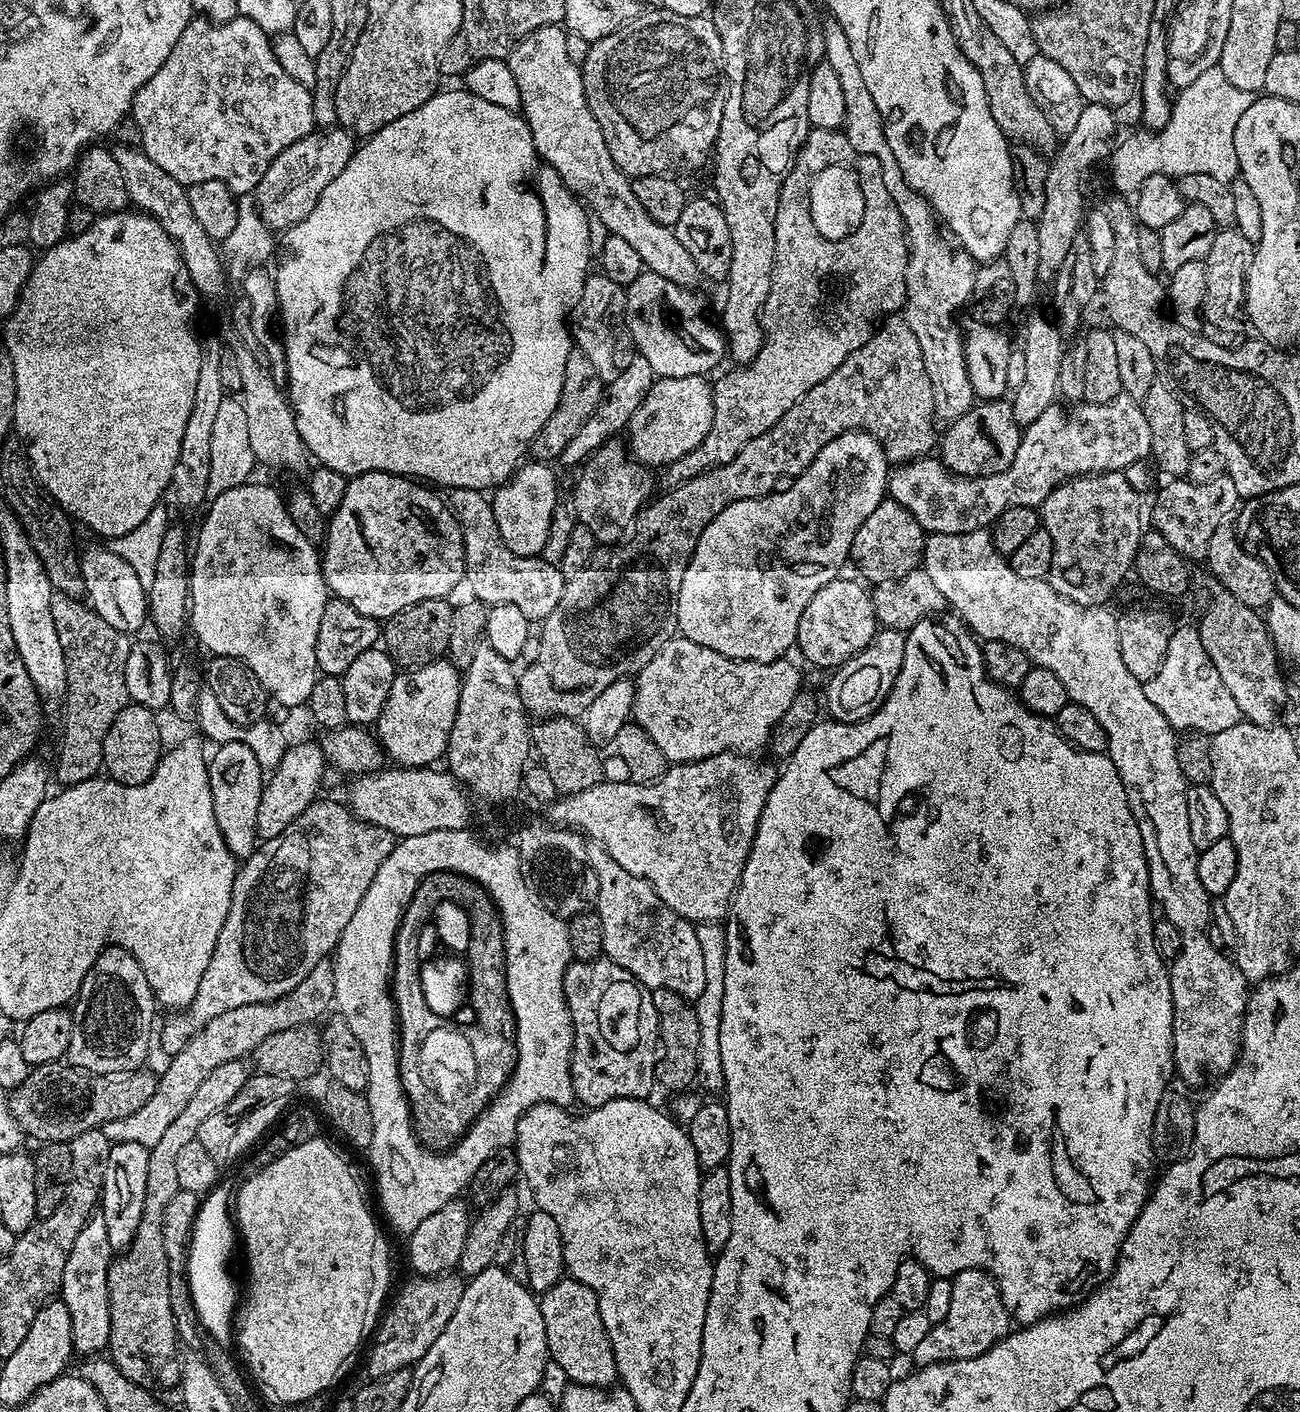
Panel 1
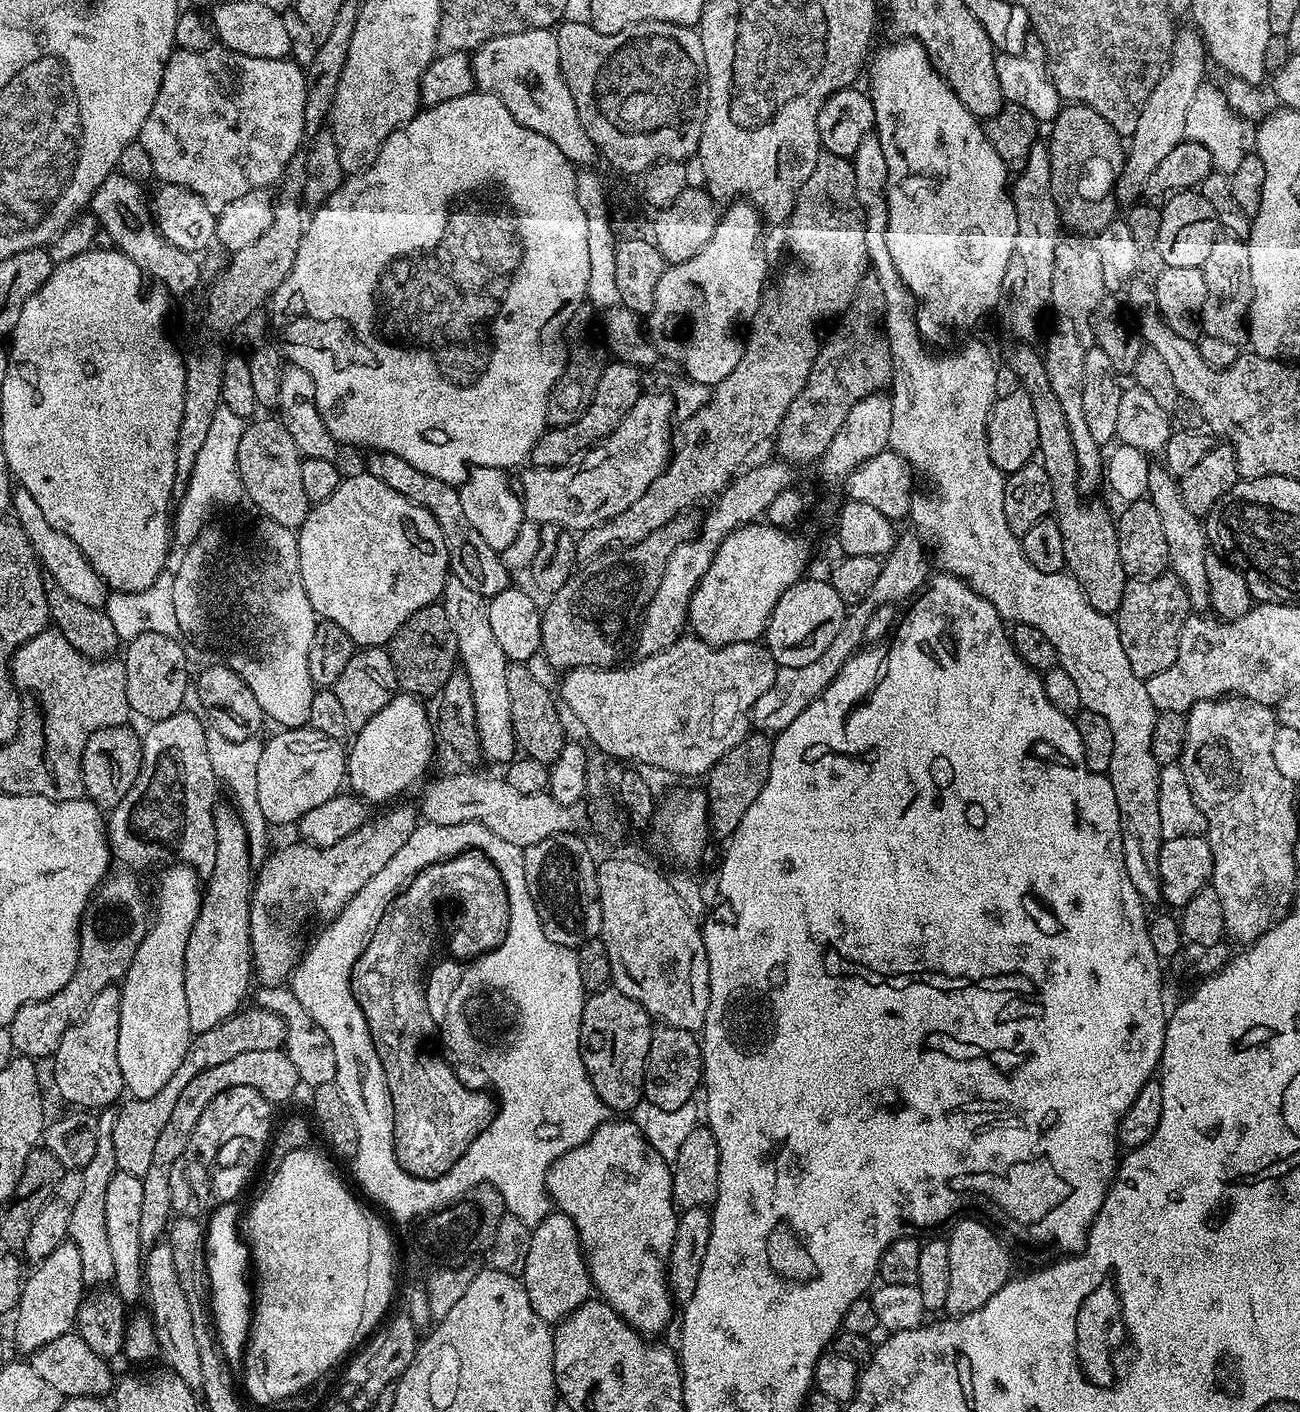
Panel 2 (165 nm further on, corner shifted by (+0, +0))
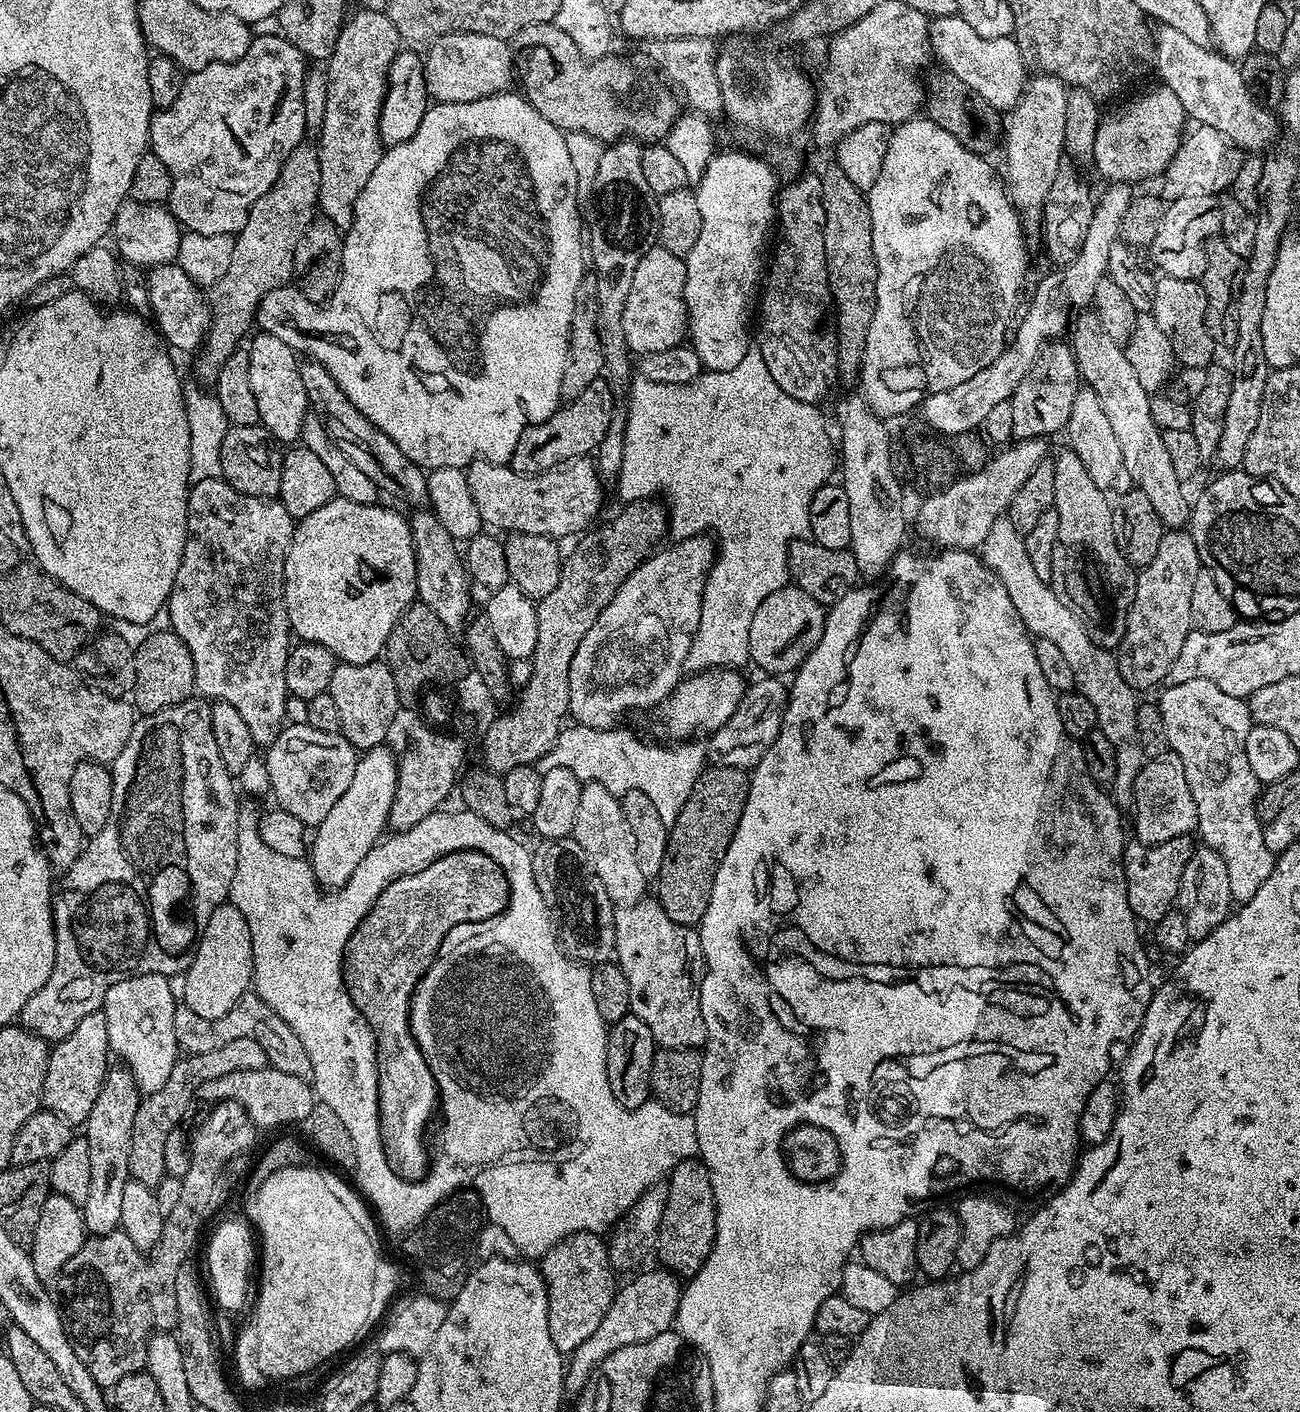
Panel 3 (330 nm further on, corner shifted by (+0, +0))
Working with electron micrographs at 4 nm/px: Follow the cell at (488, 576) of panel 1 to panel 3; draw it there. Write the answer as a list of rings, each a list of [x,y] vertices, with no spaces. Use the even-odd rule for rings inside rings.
[[[305,359],[300,365],[300,373],[306,385],[306,398],[311,411],[326,426],[326,434],[334,438],[334,446],[338,446],[338,450],[342,450],[342,454],[346,454],[346,458],[350,458],[350,462],[354,462],[354,466],[358,466],[358,470],[362,470],[362,474],[366,474],[381,493],[389,492],[404,504],[427,505],[428,477],[425,469],[406,458],[406,454],[402,454],[402,450],[398,450],[398,446],[394,446],[394,442],[390,442],[390,438],[386,438],[386,434],[382,434],[382,430],[378,430],[378,426],[366,418],[366,414],[357,410],[354,402],[342,394],[334,378],[330,378],[326,366],[316,360]]]

